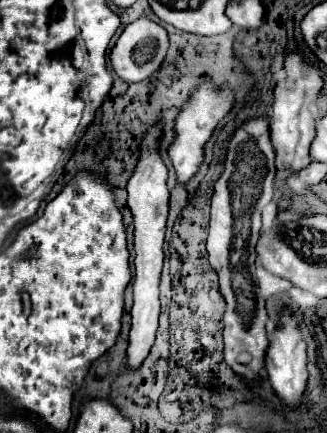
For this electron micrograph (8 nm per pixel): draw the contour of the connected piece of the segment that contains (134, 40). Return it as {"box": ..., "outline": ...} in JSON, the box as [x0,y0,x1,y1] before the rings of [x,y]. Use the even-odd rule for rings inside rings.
{"box":[111,17,169,83],"outline":[[[141,17],[137,21],[133,21],[131,25],[127,25],[115,45],[115,49],[111,51],[111,63],[113,63],[113,69],[115,73],[123,79],[123,81],[129,81],[129,83],[137,83],[137,81],[143,81],[147,79],[153,71],[159,69],[159,65],[163,63],[165,59],[165,53],[167,53],[167,47],[169,47],[169,37],[167,37],[167,31],[147,19],[147,17]]]}

